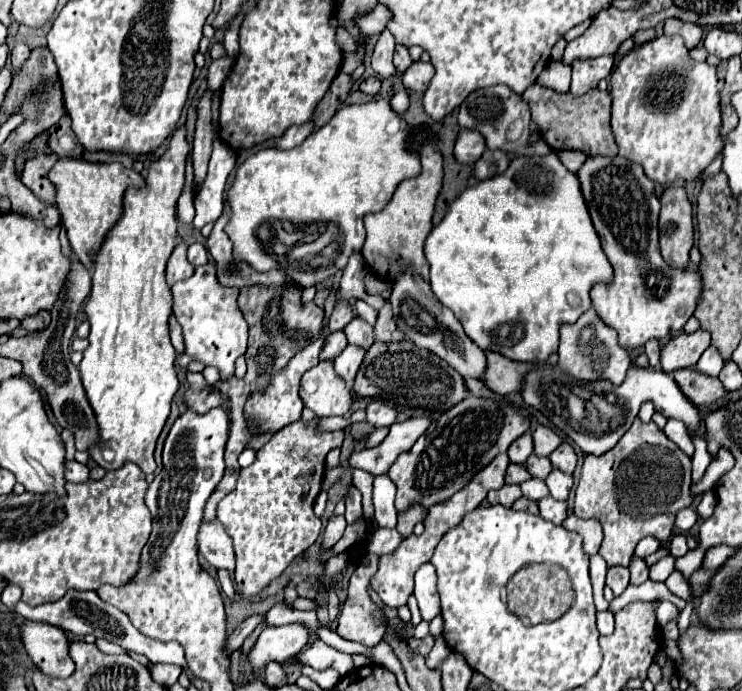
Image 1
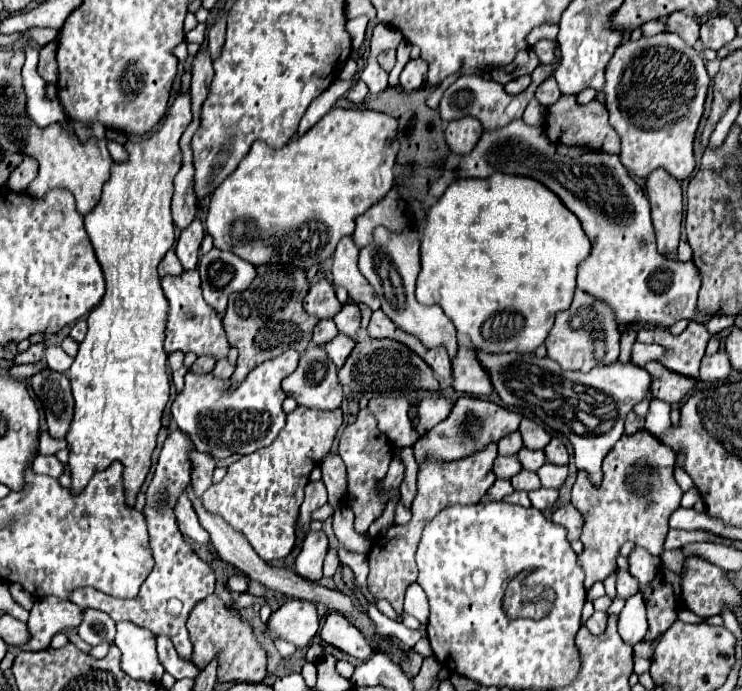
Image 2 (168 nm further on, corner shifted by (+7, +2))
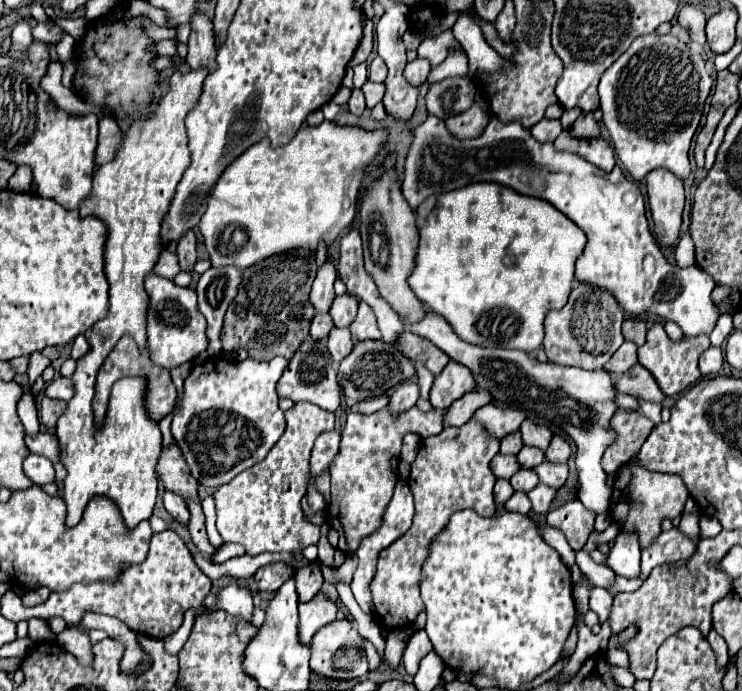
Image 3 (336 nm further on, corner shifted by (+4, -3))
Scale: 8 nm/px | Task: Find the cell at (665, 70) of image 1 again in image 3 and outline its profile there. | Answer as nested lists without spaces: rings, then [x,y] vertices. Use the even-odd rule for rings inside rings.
[[[641,35],[631,47],[603,73],[599,83],[603,123],[611,133],[611,141],[617,157],[635,181],[643,181],[647,173],[657,167],[665,167],[679,179],[691,175],[689,147],[703,115],[703,105],[709,95],[713,79],[705,69],[705,61],[699,53],[693,53],[685,43],[673,35]]]

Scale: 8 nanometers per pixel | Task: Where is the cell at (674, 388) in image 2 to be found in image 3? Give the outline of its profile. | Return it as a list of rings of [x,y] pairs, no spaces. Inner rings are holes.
[[[635,365],[631,367],[625,375],[621,375],[617,379],[617,389],[621,393],[633,395],[637,399],[643,401],[653,401],[653,403],[663,403],[667,399],[667,395],[663,395],[663,391],[659,389],[659,383],[655,381],[655,377],[651,375],[651,371],[647,371],[643,365]]]

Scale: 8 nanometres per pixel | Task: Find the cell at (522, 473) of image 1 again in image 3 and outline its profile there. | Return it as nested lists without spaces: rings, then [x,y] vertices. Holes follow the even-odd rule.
[[[499,453],[491,461],[491,471],[499,479],[511,479],[519,469],[521,469],[521,465],[517,463],[517,457],[511,457],[511,455],[501,455]]]

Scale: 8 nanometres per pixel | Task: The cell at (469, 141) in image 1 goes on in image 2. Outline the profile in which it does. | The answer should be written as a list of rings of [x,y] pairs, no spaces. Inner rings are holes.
[[[464,116],[464,120],[452,120],[446,126],[446,144],[452,154],[470,154],[482,132],[484,128],[474,116]]]

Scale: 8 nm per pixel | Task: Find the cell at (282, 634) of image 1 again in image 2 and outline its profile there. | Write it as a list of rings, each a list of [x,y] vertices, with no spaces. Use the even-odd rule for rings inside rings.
[[[290,598],[282,604],[266,624],[266,636],[282,636],[296,648],[306,648],[318,632],[316,604],[308,600]]]

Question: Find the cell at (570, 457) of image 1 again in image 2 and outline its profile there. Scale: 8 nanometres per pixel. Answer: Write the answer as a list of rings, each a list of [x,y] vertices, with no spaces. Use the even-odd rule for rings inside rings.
[[[552,438],[548,448],[544,448],[544,454],[546,454],[546,460],[552,464],[558,464],[558,466],[568,464],[568,450],[560,438]]]

